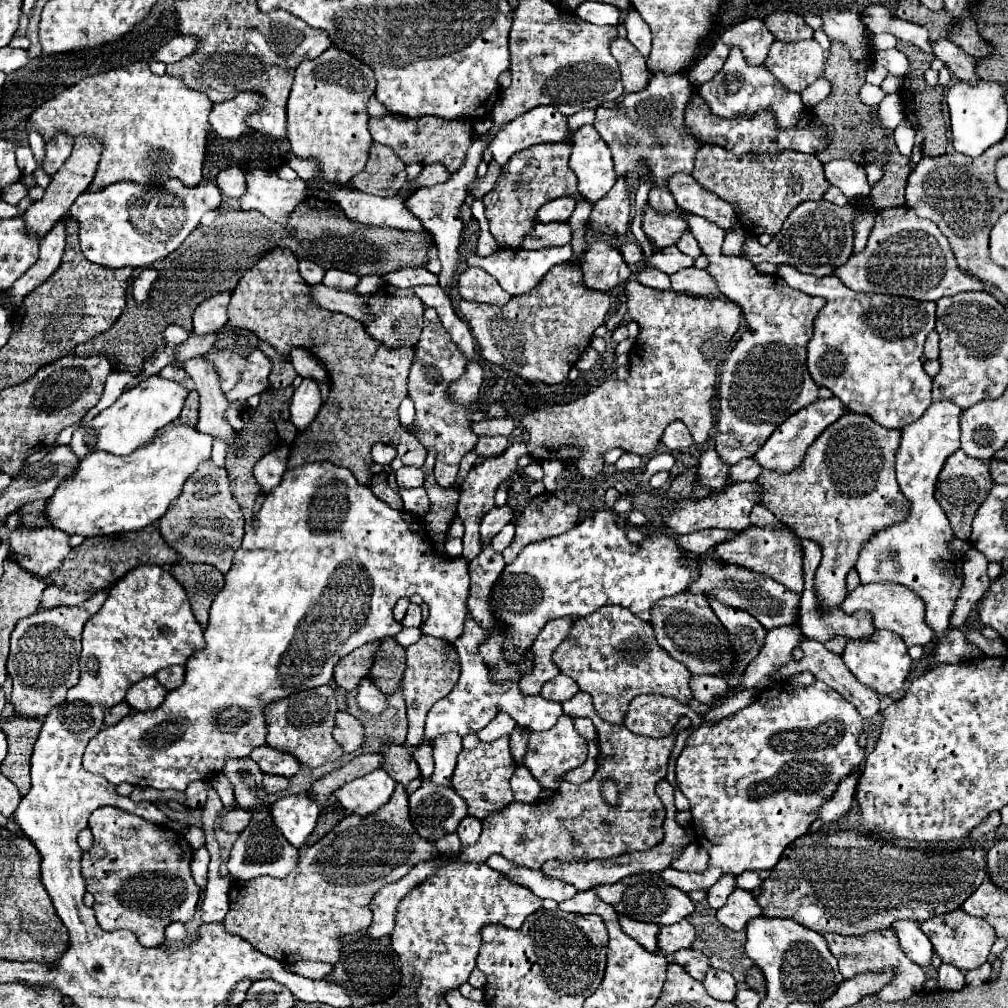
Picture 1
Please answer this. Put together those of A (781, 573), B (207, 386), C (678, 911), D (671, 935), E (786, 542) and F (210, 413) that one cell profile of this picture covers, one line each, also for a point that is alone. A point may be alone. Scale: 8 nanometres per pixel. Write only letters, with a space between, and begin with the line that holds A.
A E
B F
C
D

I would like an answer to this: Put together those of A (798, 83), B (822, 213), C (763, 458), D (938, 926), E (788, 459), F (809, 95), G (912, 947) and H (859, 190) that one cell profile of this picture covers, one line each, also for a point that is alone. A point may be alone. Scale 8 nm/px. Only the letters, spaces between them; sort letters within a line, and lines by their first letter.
A
B
C E
D
F
G
H

